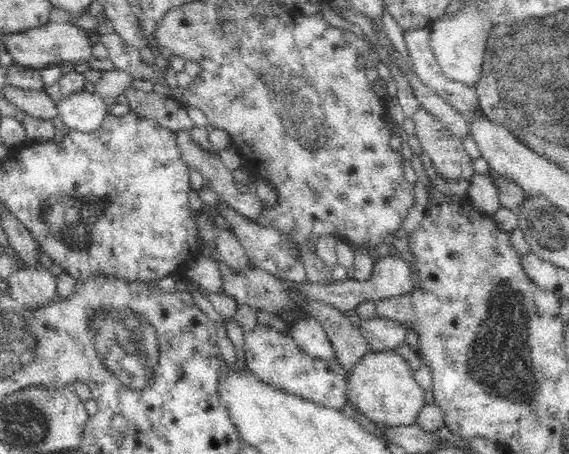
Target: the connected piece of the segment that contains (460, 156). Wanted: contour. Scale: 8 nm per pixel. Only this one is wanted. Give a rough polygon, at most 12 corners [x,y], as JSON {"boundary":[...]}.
{"boundary":[[425,107],[411,118],[423,153],[445,181],[470,181],[461,139]]}

